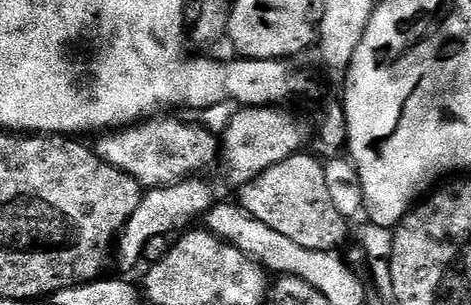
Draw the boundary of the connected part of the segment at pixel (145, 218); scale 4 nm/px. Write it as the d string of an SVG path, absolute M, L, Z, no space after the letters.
M191 177L181 179L179 183L173 183L167 187L149 188L143 194L140 205L136 205L136 211L128 217L128 221L118 233L116 255L118 251L119 265L126 271L132 270L137 263L140 263L144 245L148 245L148 241L152 241L152 237L170 235L189 228L192 219L197 215L198 218L205 216L206 212L219 202L219 199L217 189L206 180L206 177Z

